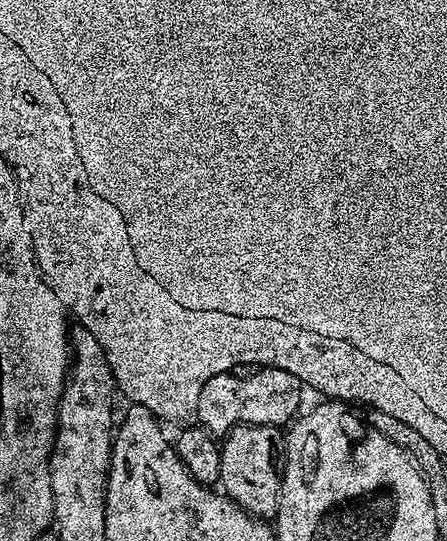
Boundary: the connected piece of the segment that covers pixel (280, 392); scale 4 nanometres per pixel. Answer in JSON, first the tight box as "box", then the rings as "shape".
{"box":[195,367,303,438],"shape":[[[258,367],[250,376],[237,376],[241,374],[230,374],[220,372],[217,376],[212,376],[203,386],[203,390],[199,390],[199,406],[195,417],[196,423],[204,428],[206,432],[214,437],[221,438],[238,428],[240,424],[267,424],[270,426],[288,425],[291,418],[298,415],[297,407],[301,404],[301,392],[303,393],[303,385],[300,380],[296,380],[293,376],[287,374],[287,370],[279,370],[278,368],[262,368]]]}

